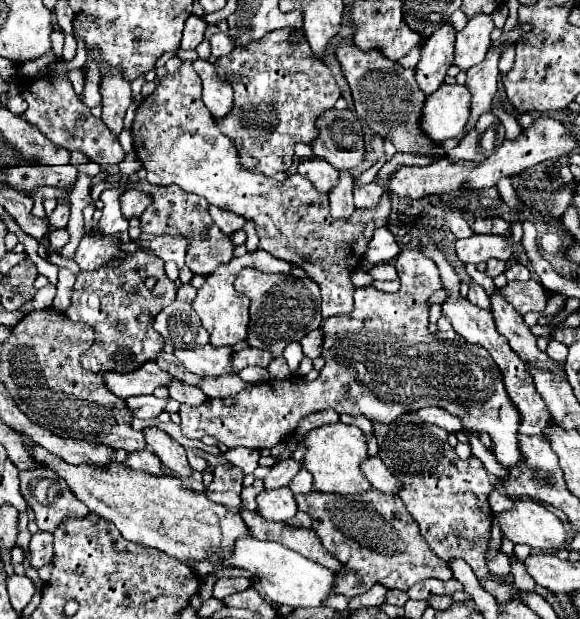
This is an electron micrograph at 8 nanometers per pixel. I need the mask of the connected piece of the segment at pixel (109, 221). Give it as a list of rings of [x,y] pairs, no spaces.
[[[137,173],[129,176],[128,181],[113,189],[104,190],[100,199],[104,203],[102,209],[102,216],[98,222],[99,232],[105,235],[115,234],[124,231],[128,231],[130,225],[129,222],[123,218],[120,203],[117,203],[120,195],[129,189],[129,182],[134,182],[138,179]]]

